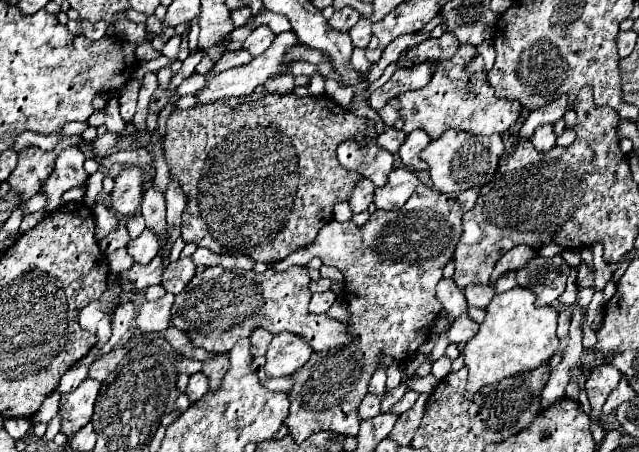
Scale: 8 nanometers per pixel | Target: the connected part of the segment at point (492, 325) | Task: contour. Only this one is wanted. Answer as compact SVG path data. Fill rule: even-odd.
M515 287L511 291L495 295L487 305L487 317L479 325L477 335L471 337L463 349L465 367L469 369L465 397L473 397L483 385L497 383L505 377L531 371L547 363L559 347L555 327L555 307L535 307L535 293Z

